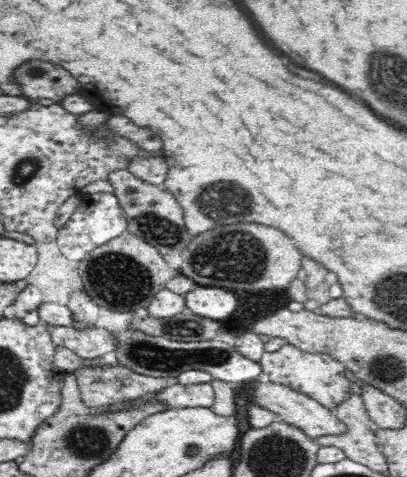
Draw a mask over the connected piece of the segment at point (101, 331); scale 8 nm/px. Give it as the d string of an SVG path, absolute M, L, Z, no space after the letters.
M51 324L47 325L47 331L51 335L51 340L56 347L65 347L72 352L75 352L82 360L99 359L107 352L115 351L115 339L111 337L111 333L101 326L95 326L92 329L81 329L80 331L75 327L58 327Z

